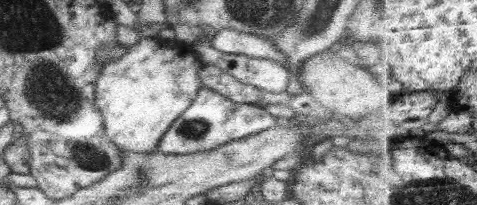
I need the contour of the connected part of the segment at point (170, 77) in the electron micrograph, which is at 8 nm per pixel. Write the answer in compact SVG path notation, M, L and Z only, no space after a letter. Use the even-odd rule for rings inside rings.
M140 37L136 43L127 47L126 52L109 60L94 81L95 107L103 120L106 138L126 152L148 154L156 152L156 145L170 123L188 108L198 92L199 80L196 71L201 64L194 56L192 45L183 42L166 41L156 37Z

